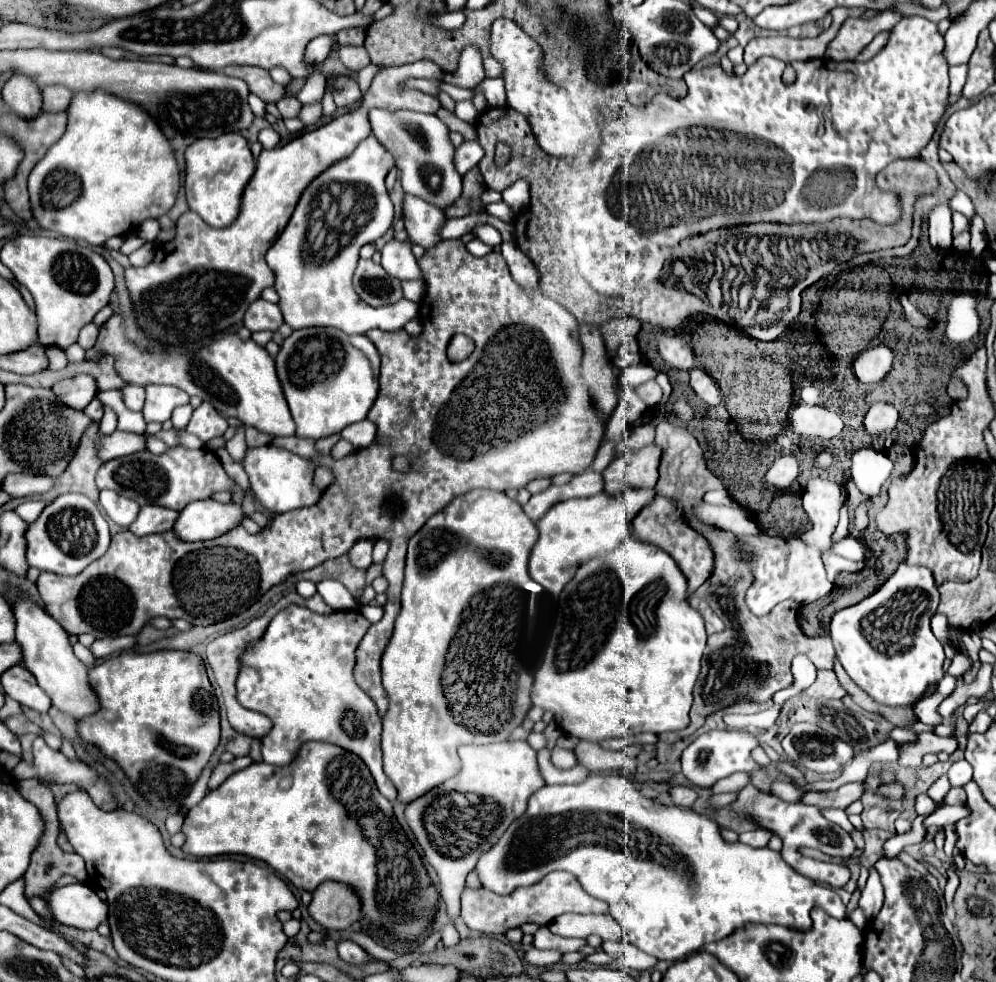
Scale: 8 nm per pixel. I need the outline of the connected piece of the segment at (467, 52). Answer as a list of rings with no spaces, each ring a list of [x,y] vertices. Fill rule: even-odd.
[[[467,45],[461,51],[459,57],[459,67],[455,73],[447,73],[443,77],[445,83],[453,83],[457,87],[465,87],[465,89],[473,89],[475,85],[479,85],[479,81],[483,81],[485,77],[485,69],[483,69],[483,59],[481,59],[481,51],[477,45]]]

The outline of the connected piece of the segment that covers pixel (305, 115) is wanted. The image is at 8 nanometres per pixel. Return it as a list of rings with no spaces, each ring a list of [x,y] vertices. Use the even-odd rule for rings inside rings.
[[[315,103],[315,105],[305,105],[297,119],[301,119],[305,125],[315,125],[319,119],[321,119],[321,103]]]

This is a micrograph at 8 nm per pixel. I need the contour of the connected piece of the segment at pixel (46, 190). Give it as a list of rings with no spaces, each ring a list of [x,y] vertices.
[[[95,89],[93,93],[77,93],[71,99],[67,115],[69,115],[69,123],[67,123],[65,135],[47,151],[47,155],[35,165],[35,169],[29,175],[29,197],[31,197],[33,219],[43,229],[57,231],[59,235],[69,237],[69,239],[87,241],[89,245],[103,245],[109,237],[133,233],[145,219],[159,219],[161,215],[165,215],[173,207],[173,203],[177,199],[177,193],[179,193],[179,187],[181,187],[181,171],[179,171],[179,165],[177,165],[177,159],[175,159],[175,151],[173,151],[169,139],[163,135],[163,131],[159,129],[155,119],[145,109],[141,109],[137,103],[131,103],[131,101],[127,101],[123,97],[115,97],[113,93],[109,93],[105,89]]]

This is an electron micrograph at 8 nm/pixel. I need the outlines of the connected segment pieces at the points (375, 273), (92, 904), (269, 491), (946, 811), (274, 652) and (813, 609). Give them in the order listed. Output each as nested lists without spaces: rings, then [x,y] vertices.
[[[359,259],[353,275],[353,287],[357,295],[371,307],[393,305],[403,299],[401,281],[391,277],[381,265],[371,259]]]
[[[85,883],[55,889],[49,895],[49,905],[57,923],[77,929],[97,929],[109,915],[107,903]]]
[[[275,445],[247,449],[243,459],[243,469],[249,475],[255,499],[271,513],[285,513],[301,507],[311,507],[321,499],[321,489],[313,485],[313,475],[315,475],[313,461],[299,457],[287,449]]]
[[[965,805],[944,806],[924,820],[925,831],[932,826],[944,828],[948,824],[957,822],[967,815],[969,815],[969,810]]]
[[[301,605],[285,607],[271,619],[261,639],[251,641],[243,649],[239,657],[241,669],[237,675],[237,701],[245,709],[267,715],[273,723],[271,731],[261,739],[261,753],[265,763],[281,765],[281,767],[287,765],[291,759],[295,759],[297,749],[305,741],[335,743],[359,755],[369,767],[381,795],[385,795],[389,801],[395,801],[397,791],[393,783],[387,779],[387,775],[383,773],[383,765],[381,765],[381,717],[377,715],[377,707],[373,699],[353,679],[355,649],[363,639],[363,635],[367,633],[369,625],[371,623],[361,615],[359,609],[319,615]]]
[[[809,603],[801,609],[801,627],[807,635],[817,635],[821,631],[819,623],[821,623],[821,617],[823,617],[823,611],[825,611],[825,605],[827,603]]]

